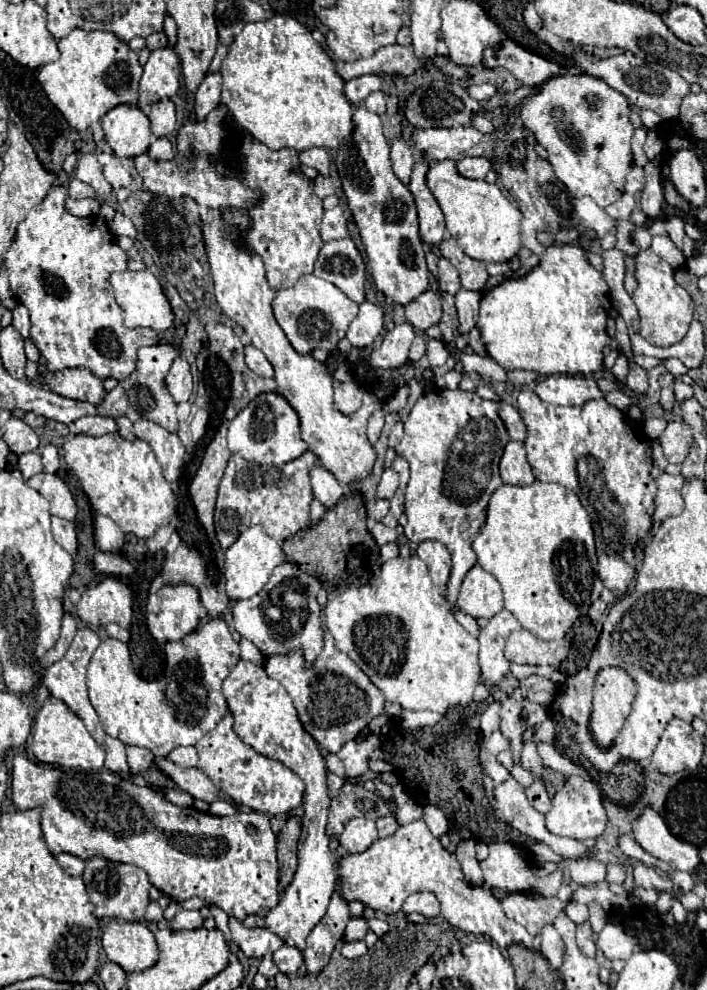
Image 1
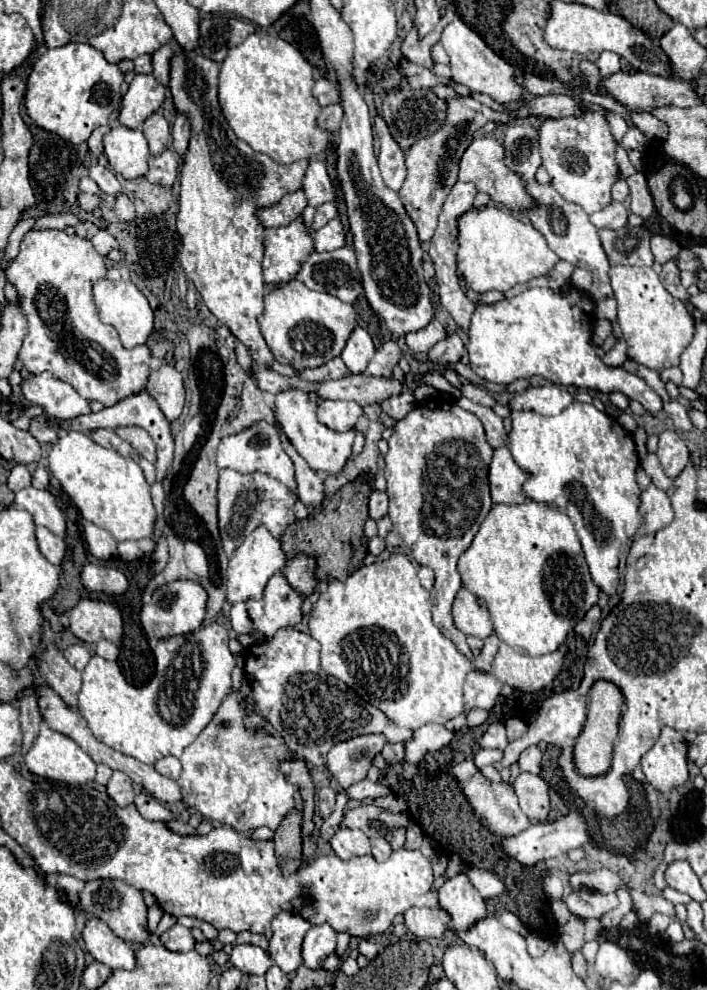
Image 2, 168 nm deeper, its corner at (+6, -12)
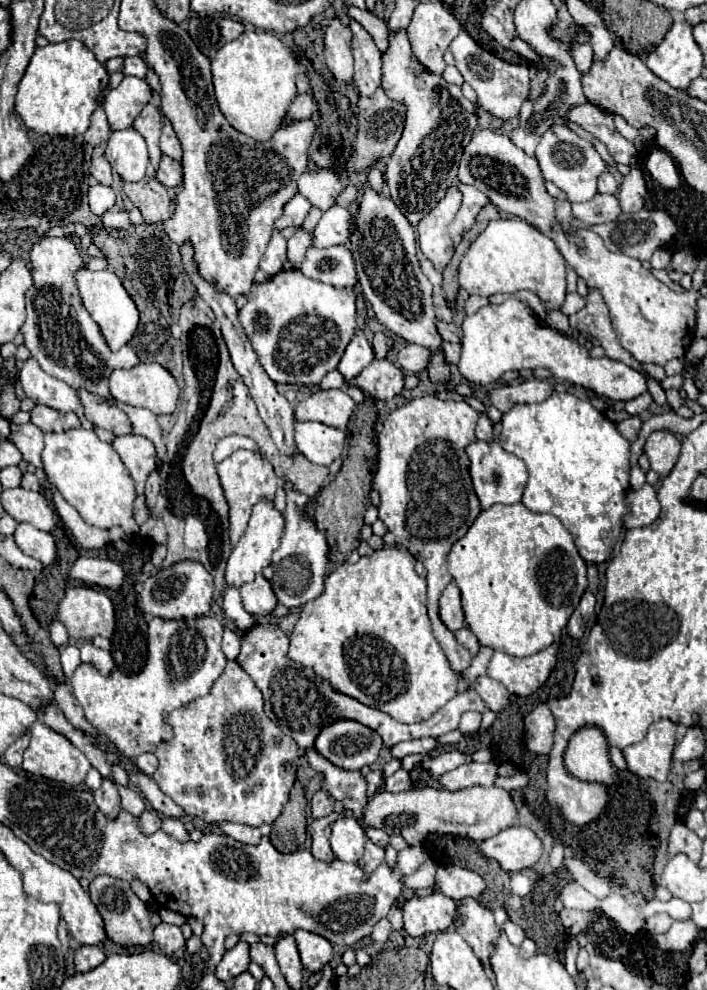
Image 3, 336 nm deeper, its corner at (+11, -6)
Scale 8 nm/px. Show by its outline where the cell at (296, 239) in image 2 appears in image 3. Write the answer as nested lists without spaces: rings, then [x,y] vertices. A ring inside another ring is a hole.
[[[275,230],[271,234],[271,242],[269,242],[269,246],[261,258],[259,268],[263,272],[267,272],[269,276],[273,276],[273,274],[281,272],[285,260],[287,260],[287,240],[279,234],[279,230]]]

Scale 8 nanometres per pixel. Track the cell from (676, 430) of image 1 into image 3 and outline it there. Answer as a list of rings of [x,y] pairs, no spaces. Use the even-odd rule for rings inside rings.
[[[657,430],[645,442],[645,454],[651,462],[651,470],[659,476],[667,476],[679,458],[681,442],[673,432]]]

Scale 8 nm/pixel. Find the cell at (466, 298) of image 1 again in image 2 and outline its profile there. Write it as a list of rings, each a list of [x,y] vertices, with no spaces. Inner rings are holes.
[[[452,334],[448,338],[444,338],[442,342],[438,342],[436,346],[430,348],[428,352],[428,358],[434,362],[434,364],[454,364],[462,358],[462,352],[464,352],[464,344],[460,340],[458,334]]]

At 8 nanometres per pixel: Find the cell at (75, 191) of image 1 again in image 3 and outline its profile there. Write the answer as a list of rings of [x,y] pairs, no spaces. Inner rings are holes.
[[[97,184],[97,186],[91,186],[89,188],[89,206],[91,206],[91,212],[97,214],[97,216],[103,216],[107,210],[113,208],[115,204],[115,190],[111,186],[103,186],[103,184]]]

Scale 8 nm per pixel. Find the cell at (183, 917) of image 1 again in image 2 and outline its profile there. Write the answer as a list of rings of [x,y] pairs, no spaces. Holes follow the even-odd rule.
[[[174,924],[168,932],[164,932],[160,936],[162,944],[168,948],[168,950],[174,950],[174,952],[188,952],[194,948],[196,940],[190,932],[190,928],[186,926],[180,926],[180,924]]]

